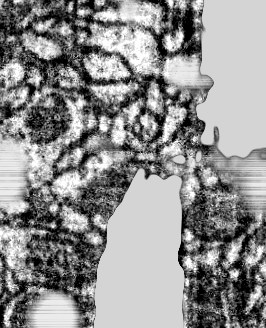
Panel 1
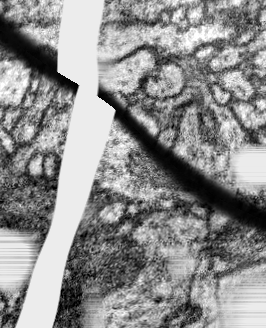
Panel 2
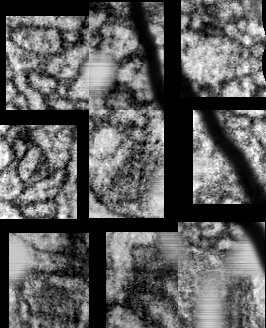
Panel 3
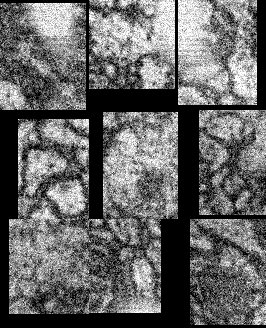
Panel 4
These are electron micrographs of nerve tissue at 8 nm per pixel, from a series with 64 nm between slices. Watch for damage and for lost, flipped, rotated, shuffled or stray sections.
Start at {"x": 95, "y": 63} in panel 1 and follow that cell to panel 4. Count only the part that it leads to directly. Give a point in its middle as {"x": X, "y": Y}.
{"x": 42, "y": 164}

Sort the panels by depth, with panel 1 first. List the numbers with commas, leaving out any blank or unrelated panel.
1, 2, 3, 4

